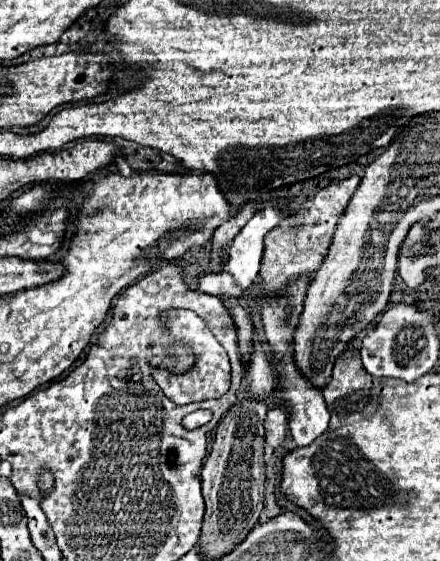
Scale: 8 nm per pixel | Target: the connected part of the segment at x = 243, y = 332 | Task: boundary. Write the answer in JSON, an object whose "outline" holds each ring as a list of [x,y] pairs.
{"outline":[[[226,297],[224,299],[226,307],[230,309],[230,313],[234,315],[234,323],[238,327],[238,341],[240,341],[240,353],[242,359],[246,363],[248,355],[250,355],[250,343],[252,343],[252,321],[248,317],[248,313],[238,305],[238,301],[234,297]]]}

